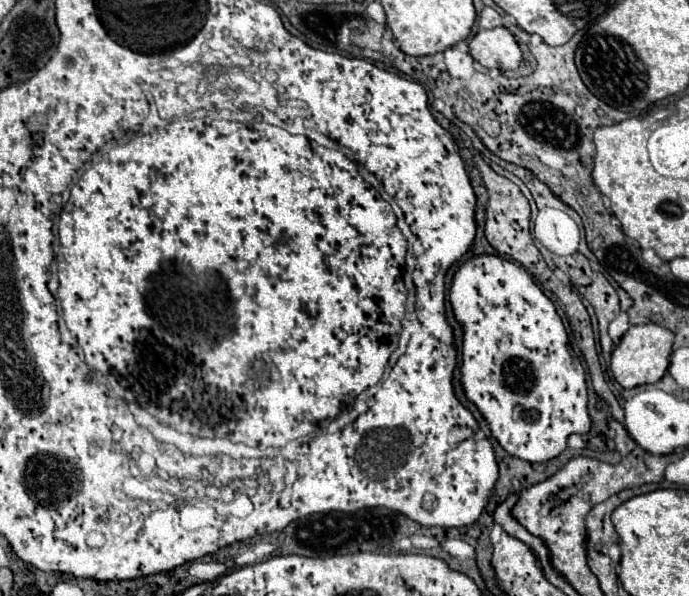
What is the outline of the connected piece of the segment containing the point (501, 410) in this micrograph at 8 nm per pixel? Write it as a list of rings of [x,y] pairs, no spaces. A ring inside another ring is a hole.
[[[491,254],[469,258],[453,276],[449,302],[463,330],[463,360],[459,368],[463,392],[479,408],[493,438],[497,438],[507,454],[527,462],[547,462],[565,450],[569,434],[589,432],[585,370],[567,346],[569,336],[553,302],[539,290],[521,264]]]

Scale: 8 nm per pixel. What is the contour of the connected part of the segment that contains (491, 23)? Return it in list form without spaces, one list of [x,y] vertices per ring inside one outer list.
[[[483,8],[481,16],[479,16],[479,26],[481,28],[495,28],[495,26],[501,26],[501,14],[493,8]]]

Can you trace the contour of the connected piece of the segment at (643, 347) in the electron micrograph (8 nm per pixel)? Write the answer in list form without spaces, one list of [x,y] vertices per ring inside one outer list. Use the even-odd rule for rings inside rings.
[[[643,324],[643,326],[631,326],[621,342],[613,350],[611,358],[611,372],[615,380],[623,388],[635,388],[643,384],[655,384],[663,378],[669,366],[669,356],[671,356],[671,346],[673,346],[673,332],[657,326],[657,324]]]

